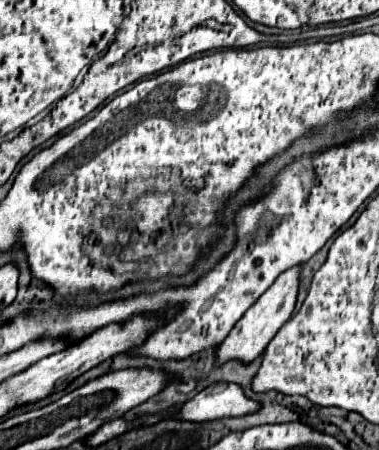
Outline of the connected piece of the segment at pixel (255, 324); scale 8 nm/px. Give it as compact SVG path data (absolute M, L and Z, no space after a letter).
M297 264L297 268L289 268L281 276L277 276L277 280L241 316L241 320L233 326L233 332L229 332L229 336L219 346L219 352L217 352L217 362L219 364L223 364L225 360L231 360L231 358L239 358L243 362L251 362L251 360L255 360L267 348L267 344L273 340L273 336L277 334L277 330L289 320L291 312L295 310L301 270L303 270L303 266Z

